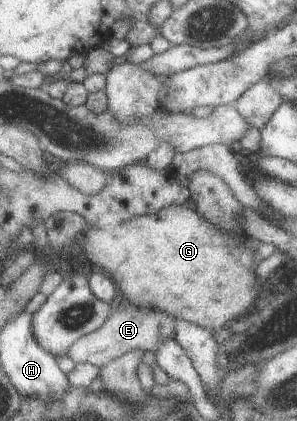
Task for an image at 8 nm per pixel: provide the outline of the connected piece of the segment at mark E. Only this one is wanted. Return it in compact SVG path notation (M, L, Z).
M141 307L112 311L99 328L89 334L81 336L77 342L73 342L73 344L67 348L67 354L63 354L63 356L71 358L74 363L87 362L99 369L110 360L122 358L122 356L129 351L140 354L141 352L149 350L149 352L154 353L155 348L157 348L165 338L174 340L173 319L174 318L167 313Z

